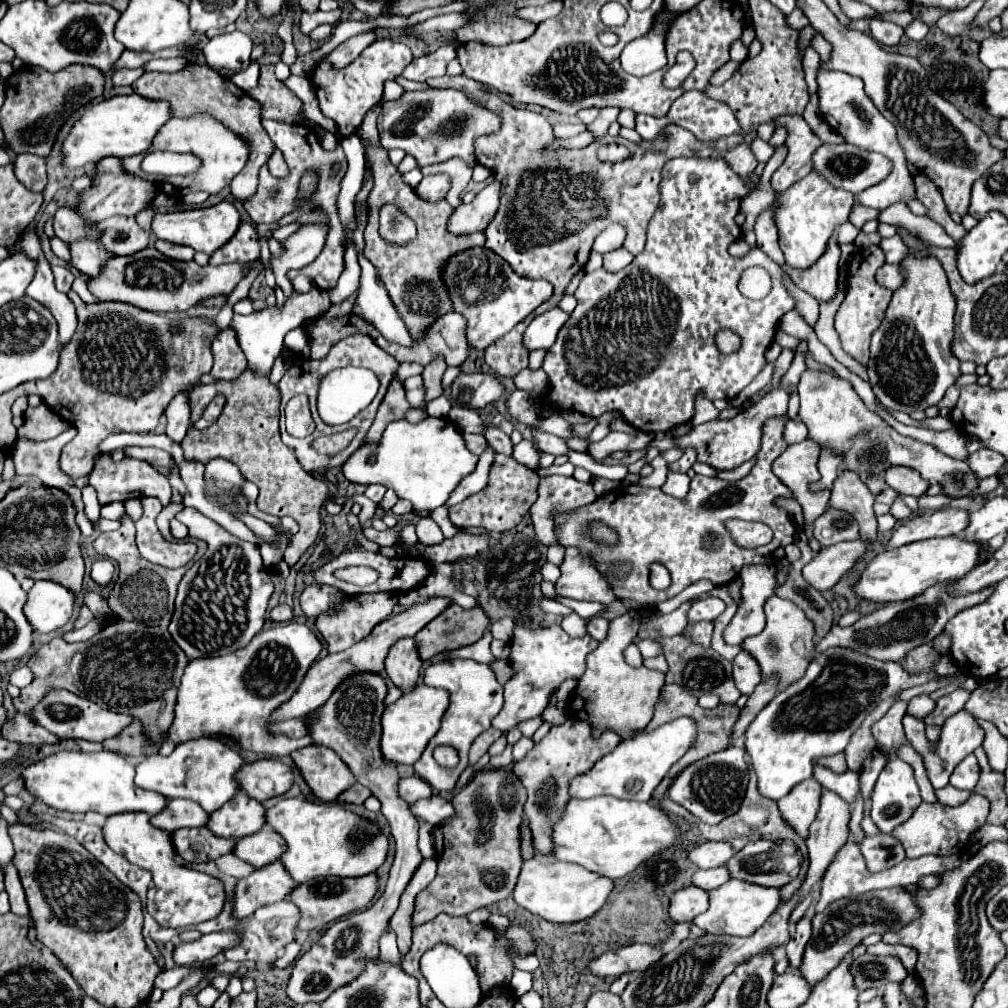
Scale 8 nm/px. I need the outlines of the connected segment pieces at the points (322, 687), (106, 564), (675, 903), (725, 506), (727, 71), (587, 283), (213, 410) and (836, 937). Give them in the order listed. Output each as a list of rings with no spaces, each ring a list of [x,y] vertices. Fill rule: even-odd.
[[[432,596],[422,604],[414,604],[410,608],[406,608],[404,612],[386,618],[384,622],[380,622],[372,634],[368,638],[364,638],[362,642],[358,642],[356,646],[338,652],[338,654],[330,654],[324,658],[318,658],[318,662],[314,662],[314,666],[310,666],[310,670],[306,672],[306,678],[302,680],[302,686],[298,688],[298,694],[294,694],[294,698],[290,698],[290,702],[284,702],[280,706],[280,710],[274,710],[274,714],[270,716],[270,722],[282,722],[282,720],[290,720],[290,718],[302,718],[310,712],[314,712],[316,708],[320,708],[326,698],[330,698],[330,694],[336,690],[336,686],[350,676],[352,672],[382,672],[384,670],[384,658],[390,650],[390,646],[404,636],[414,636],[416,632],[420,632],[430,620],[434,620],[440,612],[444,612],[448,606],[452,604],[450,598],[446,596]]]
[[[96,560],[92,564],[92,578],[98,584],[108,584],[114,574],[114,564],[110,560]]]
[[[688,886],[672,894],[670,898],[670,918],[674,922],[690,922],[702,914],[708,906],[708,892],[698,886]]]
[[[790,416],[782,418],[768,418],[762,426],[762,446],[756,456],[756,464],[750,470],[750,476],[738,480],[738,482],[726,482],[720,478],[706,478],[706,476],[694,476],[690,482],[690,492],[686,500],[672,498],[668,494],[662,494],[662,490],[656,488],[642,488],[642,486],[620,486],[612,490],[610,494],[598,498],[596,502],[582,506],[578,510],[569,510],[561,513],[556,518],[556,524],[560,524],[560,542],[564,546],[578,546],[578,542],[588,540],[588,524],[590,522],[602,522],[618,532],[618,542],[614,546],[596,544],[590,540],[592,546],[598,546],[594,552],[598,570],[608,576],[606,562],[620,560],[620,562],[632,562],[634,570],[626,576],[624,582],[614,580],[608,576],[614,592],[618,598],[632,598],[640,606],[654,606],[658,602],[664,602],[676,594],[680,594],[686,586],[698,582],[698,580],[710,580],[716,586],[722,586],[726,582],[732,582],[740,568],[746,564],[758,564],[756,558],[760,558],[760,564],[772,566],[784,560],[784,548],[794,542],[796,526],[786,510],[778,508],[774,504],[776,498],[792,498],[790,488],[786,488],[774,474],[772,474],[772,462],[776,456],[780,456],[786,450],[784,440],[784,426],[790,420]],[[726,518],[740,518],[740,520],[758,520],[772,528],[774,542],[768,548],[756,548],[756,550],[742,550],[732,548],[730,538],[726,538],[724,520]],[[708,536],[712,536],[712,546],[708,544]],[[650,564],[662,564],[668,568],[672,576],[672,584],[666,590],[654,590],[648,584]]]
[[[733,60],[728,61],[724,66],[718,69],[710,79],[710,84],[714,86],[719,86],[724,83],[724,81],[730,79],[734,72],[738,69],[740,63]]]
[[[674,158],[672,162],[666,162],[664,170],[662,170],[662,182],[660,182],[660,192],[662,192],[662,200],[660,200],[660,206],[656,210],[656,214],[652,216],[650,224],[648,224],[648,240],[646,240],[646,246],[644,250],[626,266],[622,268],[620,272],[606,272],[604,268],[598,268],[590,274],[584,274],[578,290],[576,290],[576,300],[578,300],[578,306],[574,308],[574,312],[570,314],[570,318],[566,320],[566,324],[560,328],[558,332],[558,340],[554,342],[554,346],[546,352],[546,358],[544,358],[544,366],[542,370],[548,374],[548,380],[550,380],[550,390],[544,394],[544,398],[556,408],[556,410],[576,410],[584,416],[600,416],[602,412],[606,410],[616,410],[630,426],[634,426],[636,430],[640,432],[648,432],[648,434],[656,434],[656,432],[668,432],[672,428],[676,428],[678,424],[686,424],[692,420],[694,416],[694,410],[696,410],[696,396],[698,394],[704,394],[704,398],[708,400],[718,400],[718,398],[724,398],[724,400],[730,400],[734,396],[738,396],[740,390],[744,390],[752,380],[754,376],[764,368],[766,364],[766,358],[764,358],[764,352],[766,348],[772,344],[774,340],[774,334],[776,334],[776,324],[778,320],[782,318],[782,314],[786,314],[788,310],[794,308],[794,298],[786,292],[784,284],[782,284],[782,270],[780,266],[770,260],[764,252],[757,247],[753,248],[747,255],[742,258],[732,258],[728,254],[728,246],[740,238],[742,230],[740,226],[736,224],[736,214],[738,214],[738,208],[740,208],[740,202],[746,194],[750,194],[750,186],[738,178],[738,174],[726,164],[722,162],[720,158]],[[750,266],[760,266],[764,268],[770,276],[772,276],[772,290],[766,298],[762,300],[750,300],[746,296],[740,294],[738,290],[738,280],[742,276],[742,272]],[[722,328],[730,328],[734,330],[736,334],[740,334],[742,338],[742,346],[738,352],[734,354],[720,354],[716,344],[714,344],[714,334]]]
[[[218,394],[218,396],[216,396],[216,398],[214,398],[206,408],[204,408],[202,418],[200,418],[198,422],[194,422],[194,426],[196,426],[198,430],[204,430],[204,428],[212,426],[212,424],[218,420],[218,416],[220,416],[224,404],[226,404],[226,398],[224,398],[222,394]]]
[[[906,888],[872,890],[872,892],[866,892],[866,894],[858,894],[858,898],[842,898],[842,902],[834,902],[834,906],[830,906],[830,910],[816,914],[814,920],[812,920],[812,926],[814,926],[812,938],[806,944],[804,960],[802,960],[802,966],[800,966],[802,976],[810,984],[820,982],[866,936],[870,936],[874,932],[884,934],[884,932],[890,932],[890,930],[892,932],[902,930],[902,926],[906,926],[906,922],[912,922],[918,914],[922,914],[922,910],[918,910],[916,892],[908,892]],[[822,926],[832,926],[832,936],[828,936],[826,928],[822,928]]]

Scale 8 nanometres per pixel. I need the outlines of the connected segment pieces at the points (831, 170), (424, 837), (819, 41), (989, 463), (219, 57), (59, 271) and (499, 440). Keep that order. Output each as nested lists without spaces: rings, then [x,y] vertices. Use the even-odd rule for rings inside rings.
[[[846,142],[844,144],[822,144],[814,152],[812,162],[814,162],[814,170],[820,172],[830,184],[834,184],[836,188],[844,188],[852,194],[860,194],[862,190],[882,182],[886,178],[886,174],[890,174],[890,170],[892,170],[892,162],[884,154],[868,152],[858,146],[850,146]]]
[[[418,820],[420,822],[420,838],[418,838],[418,846],[424,858],[434,858],[434,836],[432,836],[432,824]]]
[[[816,36],[814,40],[812,40],[812,46],[814,46],[814,50],[820,54],[820,62],[826,62],[828,58],[830,58],[830,44],[824,40],[823,36]]]
[[[980,448],[978,452],[970,454],[964,462],[968,462],[968,466],[978,479],[984,479],[997,474],[1006,460],[1002,454],[990,448]]]
[[[238,30],[230,34],[220,34],[220,36],[210,38],[210,42],[204,48],[204,54],[210,66],[242,70],[250,62],[252,40]]]
[[[56,264],[54,278],[56,278],[56,288],[60,292],[68,292],[72,288],[72,282],[74,282],[74,272],[68,270],[64,264]]]
[[[486,424],[486,434],[484,434],[488,446],[494,450],[494,452],[500,452],[500,454],[506,454],[506,456],[512,456],[512,442],[510,438],[494,424]]]

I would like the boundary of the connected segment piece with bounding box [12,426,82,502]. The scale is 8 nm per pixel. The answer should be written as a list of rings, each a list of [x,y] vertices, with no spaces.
[[[70,426],[66,432],[62,432],[56,438],[34,442],[24,436],[18,436],[16,442],[12,444],[12,456],[16,464],[16,474],[18,476],[34,476],[42,480],[46,486],[58,486],[60,490],[68,492],[74,502],[82,502],[80,488],[76,482],[70,482],[66,474],[62,474],[58,460],[62,448],[76,436],[74,426]]]

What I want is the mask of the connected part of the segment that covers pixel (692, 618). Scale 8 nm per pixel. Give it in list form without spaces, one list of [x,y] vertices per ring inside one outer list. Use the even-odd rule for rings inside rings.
[[[700,598],[700,600],[696,600],[692,606],[690,606],[690,610],[688,610],[688,614],[686,614],[686,618],[688,618],[688,624],[696,624],[696,622],[706,622],[706,620],[710,620],[710,622],[714,622],[722,612],[724,612],[724,602],[720,600],[720,598]]]

